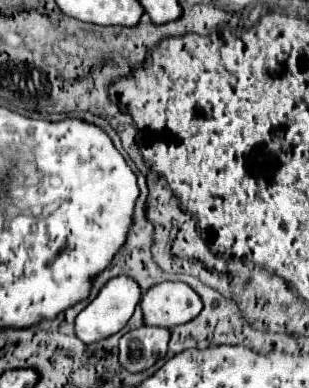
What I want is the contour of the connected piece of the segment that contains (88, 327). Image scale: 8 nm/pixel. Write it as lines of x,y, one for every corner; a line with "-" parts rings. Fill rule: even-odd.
112,277
100,291
98,295
88,303
88,307
78,313
76,317
76,337
82,339
84,343
94,343
94,341
102,341
114,333
118,333
126,323
128,319
132,317
134,313
134,307
136,303
140,301
140,287
138,283
134,283
134,279
130,277

